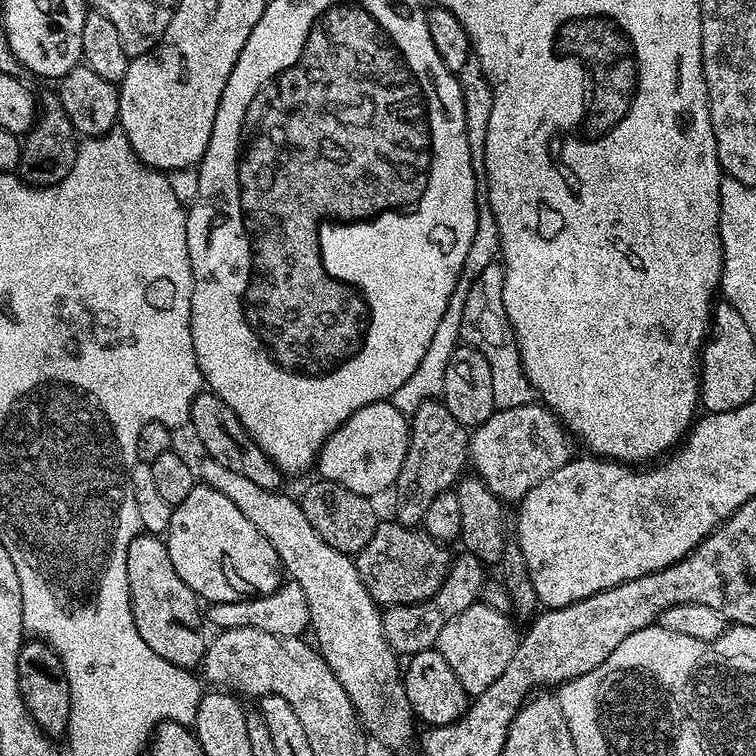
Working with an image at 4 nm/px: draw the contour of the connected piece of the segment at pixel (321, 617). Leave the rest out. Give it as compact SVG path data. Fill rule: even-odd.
M207 458L201 461L200 468L198 464L198 476L202 483L207 488L218 490L218 494L226 494L226 498L230 498L230 502L234 502L234 506L238 506L238 510L242 510L242 514L246 514L246 518L250 518L254 526L258 526L258 534L262 534L262 538L266 538L266 542L274 546L287 579L302 586L302 594L306 594L308 603L310 628L313 633L316 631L315 643L318 645L318 651L338 678L342 690L346 690L363 731L371 739L373 736L374 739L381 740L388 748L400 748L403 744L410 743L414 713L404 693L402 668L399 663L396 665L397 653L392 651L387 638L384 637L384 617L381 609L376 601L370 598L356 569L355 559L347 552L334 550L334 546L326 546L326 542L318 538L318 530L314 530L314 526L310 526L310 521L306 519L306 514L302 514L295 499L280 496L279 491L262 490L262 486L250 482L250 478L234 474L234 470L221 466L218 462Z

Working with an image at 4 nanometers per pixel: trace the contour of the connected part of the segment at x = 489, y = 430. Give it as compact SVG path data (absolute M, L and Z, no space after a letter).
M543 403L502 408L471 433L468 441L470 468L502 502L518 502L527 492L534 490L542 478L550 478L554 470L573 459L571 443L568 429Z

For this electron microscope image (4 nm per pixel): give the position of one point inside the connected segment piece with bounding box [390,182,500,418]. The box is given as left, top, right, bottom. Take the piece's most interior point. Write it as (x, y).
(425, 384)

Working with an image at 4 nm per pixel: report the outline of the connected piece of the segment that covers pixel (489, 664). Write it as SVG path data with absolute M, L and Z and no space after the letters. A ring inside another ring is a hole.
M479 602L462 610L458 618L450 618L450 622L442 626L442 634L438 634L436 639L436 648L442 658L450 662L450 670L458 674L458 682L462 682L469 697L475 698L482 694L482 690L491 686L502 674L502 670L506 670L510 658L514 658L518 643L518 631L516 632L515 626L517 627L505 613Z

